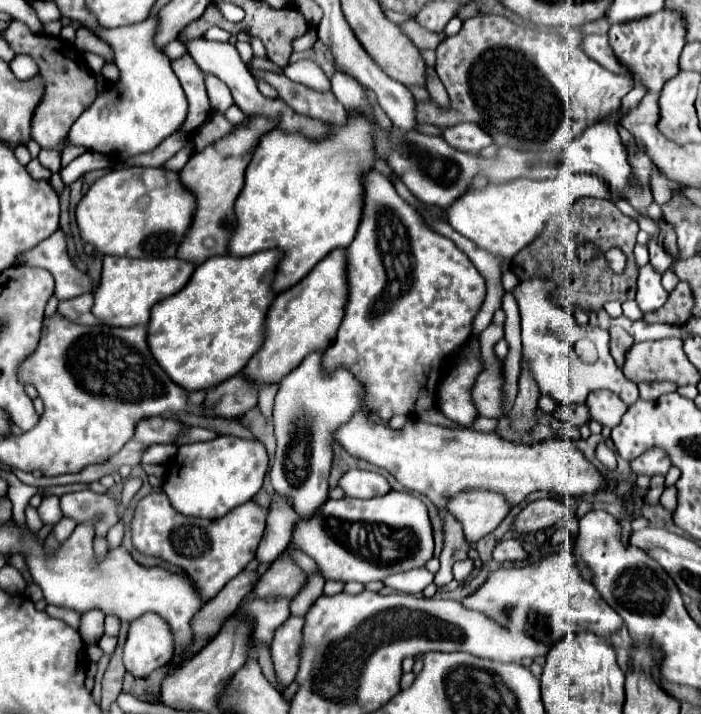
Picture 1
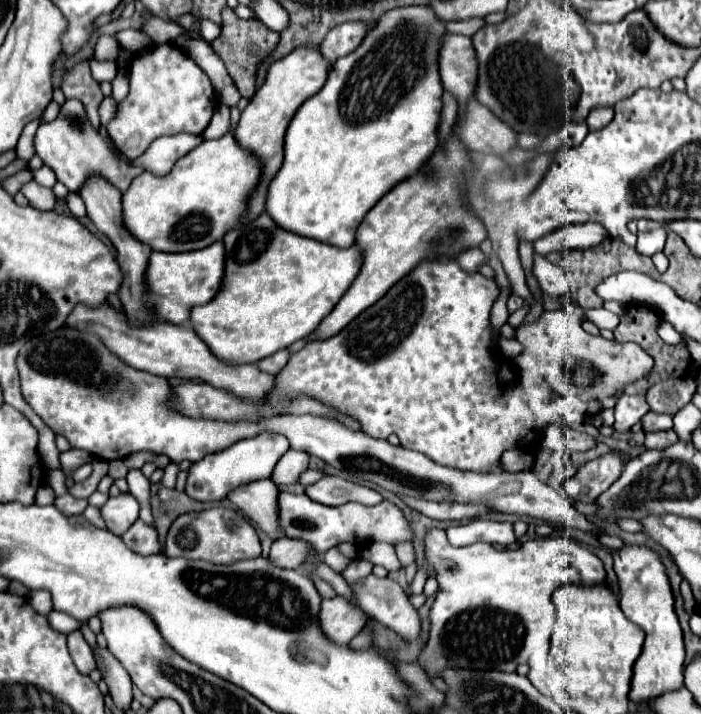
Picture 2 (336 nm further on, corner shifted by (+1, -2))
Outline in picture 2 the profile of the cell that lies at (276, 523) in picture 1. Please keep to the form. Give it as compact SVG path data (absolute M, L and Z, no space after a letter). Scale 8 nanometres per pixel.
M287 450L287 454L277 462L275 470L273 470L273 484L275 486L291 486L299 482L299 476L307 470L307 462L309 456L301 454L297 450Z

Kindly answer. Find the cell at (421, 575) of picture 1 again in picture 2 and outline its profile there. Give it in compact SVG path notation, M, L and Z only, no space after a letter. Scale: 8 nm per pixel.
M373 542L363 552L363 558L369 560L371 564L379 564L379 566L387 568L389 572L399 572L403 568L397 554L395 554L395 548L389 546L389 544L383 544L383 542Z

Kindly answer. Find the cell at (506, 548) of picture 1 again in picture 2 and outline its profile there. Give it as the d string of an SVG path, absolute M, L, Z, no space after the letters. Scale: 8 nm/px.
M475 518L467 524L449 528L447 540L451 546L467 546L467 544L475 544L475 542L509 546L515 542L515 534L513 534L511 522L495 522L489 518Z

